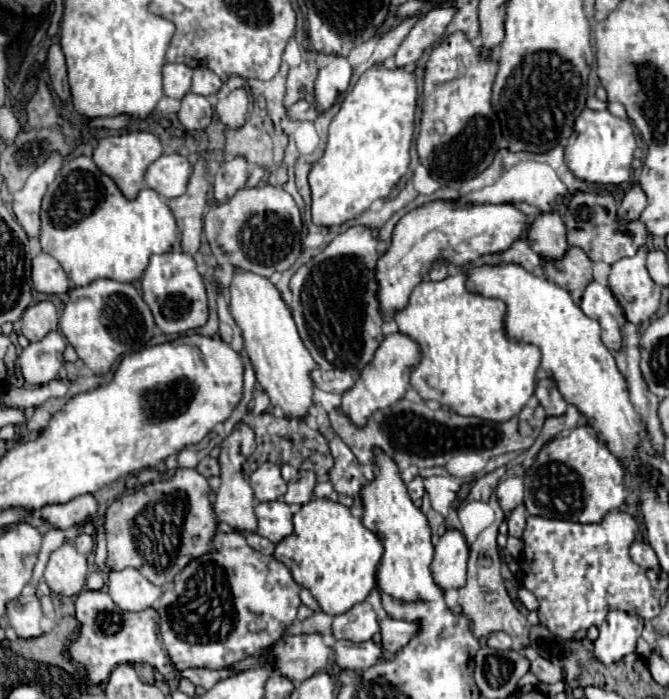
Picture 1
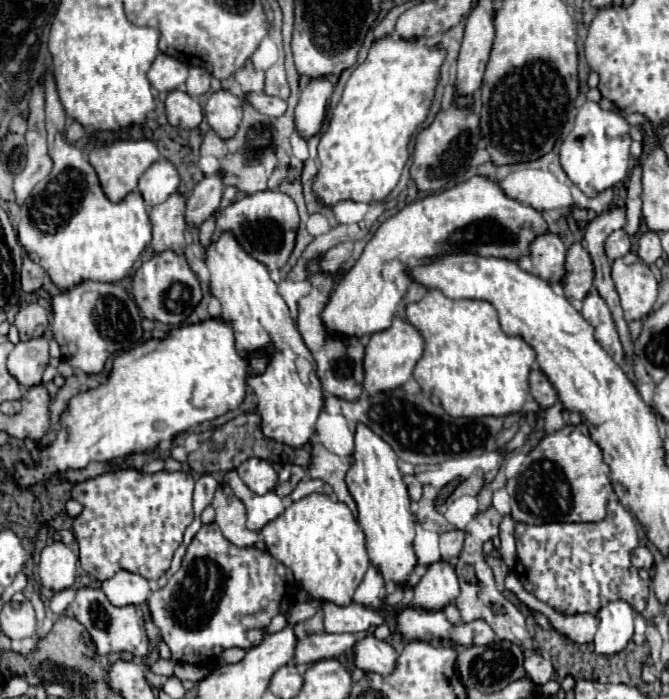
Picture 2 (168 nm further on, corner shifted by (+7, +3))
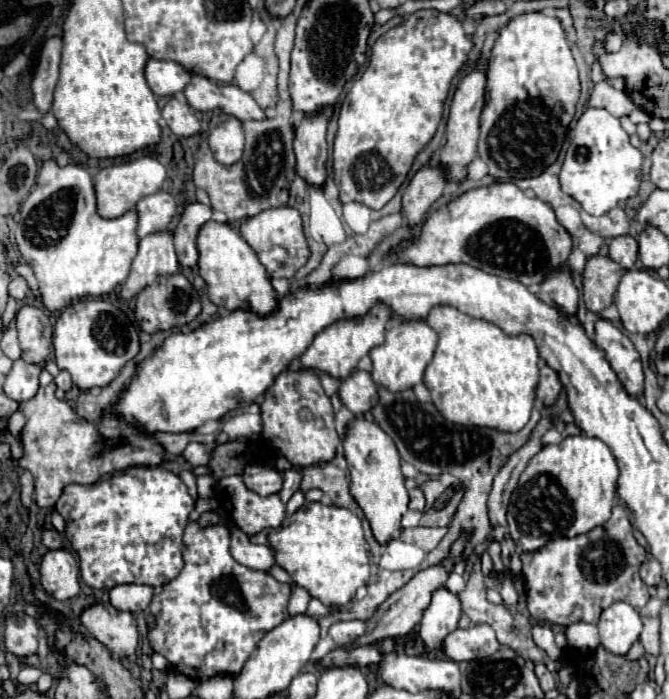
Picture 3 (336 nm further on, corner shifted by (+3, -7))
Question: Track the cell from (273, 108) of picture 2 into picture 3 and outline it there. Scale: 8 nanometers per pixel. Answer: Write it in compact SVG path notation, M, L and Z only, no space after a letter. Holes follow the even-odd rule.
M192 75L192 81L184 89L188 105L194 111L222 111L234 115L240 121L248 119L268 119L266 109L262 109L250 93L245 93L234 85L216 85L208 77Z

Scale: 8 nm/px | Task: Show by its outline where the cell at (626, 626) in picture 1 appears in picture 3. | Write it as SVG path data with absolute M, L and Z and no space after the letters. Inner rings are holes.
M620 601L600 615L598 631L606 651L614 655L626 655L642 631L642 619L632 605Z

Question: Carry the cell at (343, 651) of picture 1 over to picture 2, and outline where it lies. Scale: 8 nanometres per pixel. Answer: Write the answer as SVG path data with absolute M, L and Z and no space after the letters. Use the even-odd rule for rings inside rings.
M366 637L356 643L354 647L356 655L356 667L360 667L366 673L380 673L388 675L394 673L396 661L398 661L398 651L376 637Z

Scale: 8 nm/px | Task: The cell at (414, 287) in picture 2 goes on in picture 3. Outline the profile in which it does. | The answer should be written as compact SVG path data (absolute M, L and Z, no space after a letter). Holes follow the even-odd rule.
M398 319L390 325L386 341L370 351L372 379L376 385L388 391L406 391L422 381L424 369L430 363L436 349L436 333L422 319Z

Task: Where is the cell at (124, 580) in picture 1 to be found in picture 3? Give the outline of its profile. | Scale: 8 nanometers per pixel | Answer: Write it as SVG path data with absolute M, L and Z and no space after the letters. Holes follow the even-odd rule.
M116 585L110 591L110 603L120 611L140 613L152 601L152 587L148 585Z

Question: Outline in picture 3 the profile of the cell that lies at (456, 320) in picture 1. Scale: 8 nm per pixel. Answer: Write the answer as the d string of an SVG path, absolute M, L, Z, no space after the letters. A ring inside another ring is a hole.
M436 305L424 319L436 333L438 345L434 351L434 359L426 367L424 385L432 395L432 403L450 423L474 425L474 427L490 427L498 431L520 431L532 413L534 407L534 389L538 383L538 351L534 339L530 335L510 337L498 325L474 319L466 313L460 313L448 305Z

